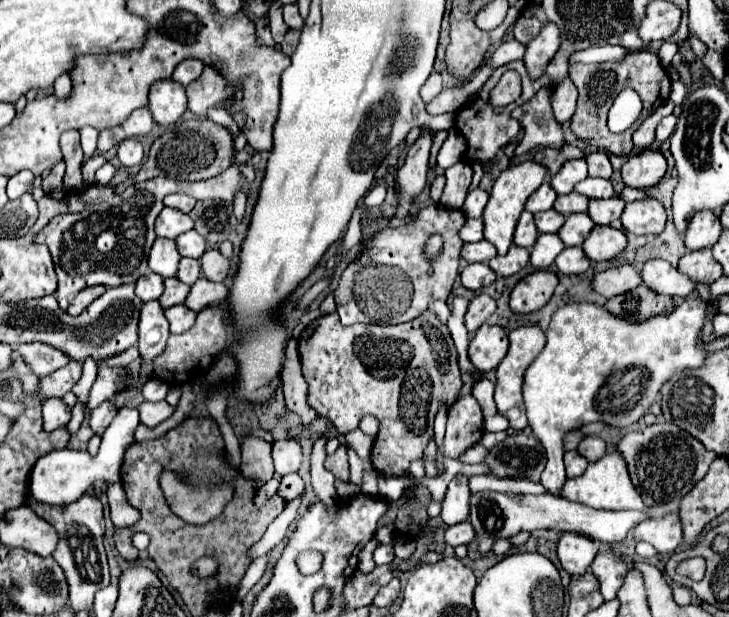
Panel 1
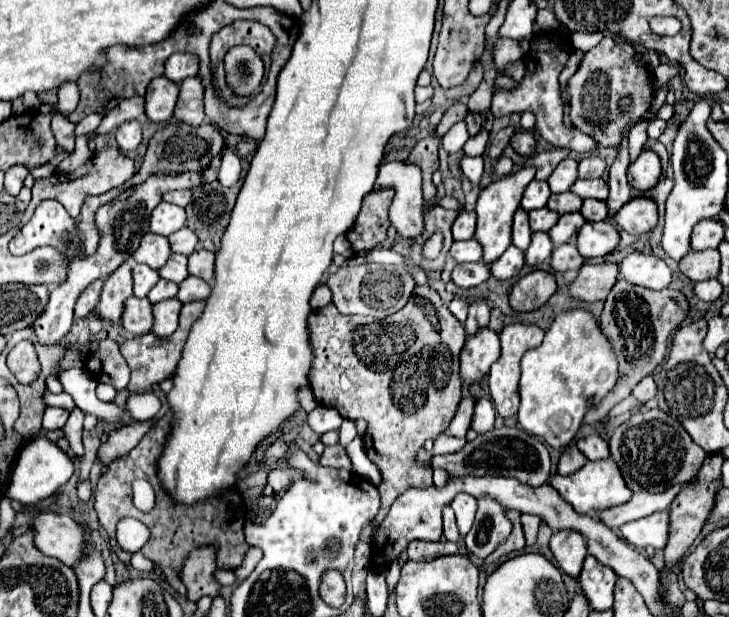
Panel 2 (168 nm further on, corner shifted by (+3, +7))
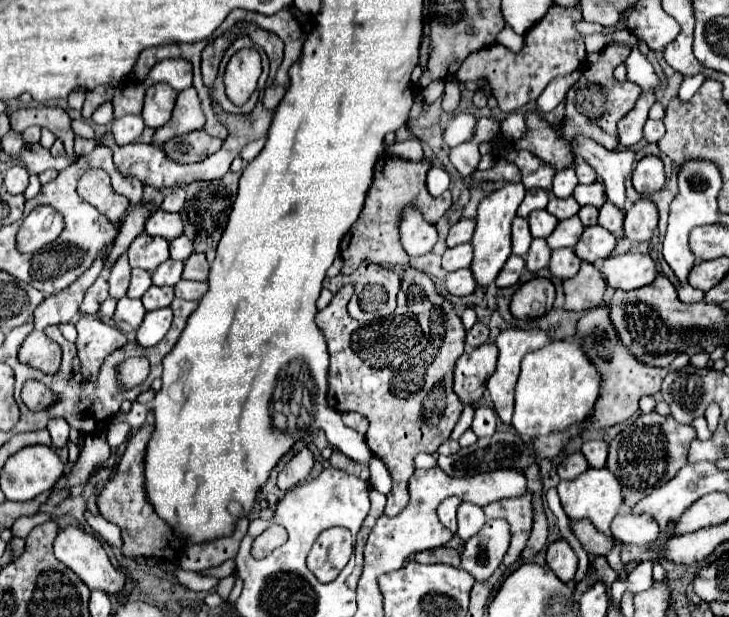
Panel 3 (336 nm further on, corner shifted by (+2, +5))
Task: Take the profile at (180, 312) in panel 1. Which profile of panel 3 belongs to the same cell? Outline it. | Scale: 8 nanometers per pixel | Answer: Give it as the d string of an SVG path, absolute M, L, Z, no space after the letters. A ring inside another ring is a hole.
M170 307L146 313L146 319L140 325L140 329L138 329L136 341L142 347L154 347L154 345L158 345L164 339L164 335L168 333L168 329L172 325L172 317L174 315L172 315Z

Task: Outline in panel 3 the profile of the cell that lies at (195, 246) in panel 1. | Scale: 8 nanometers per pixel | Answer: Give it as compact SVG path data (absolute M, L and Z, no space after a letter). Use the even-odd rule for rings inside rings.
M180 235L170 241L170 257L178 261L186 261L192 255L192 241L186 235Z

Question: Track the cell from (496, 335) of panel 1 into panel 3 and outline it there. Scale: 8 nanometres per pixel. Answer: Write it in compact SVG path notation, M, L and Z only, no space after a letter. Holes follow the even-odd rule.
M484 343L472 353L464 353L454 367L454 391L462 403L474 403L482 397L486 381L496 369L498 349L494 343Z

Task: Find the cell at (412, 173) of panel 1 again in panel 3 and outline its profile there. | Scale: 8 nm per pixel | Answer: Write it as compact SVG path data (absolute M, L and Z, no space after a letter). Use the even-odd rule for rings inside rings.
M404 207L400 213L400 241L410 257L418 257L432 251L438 233L434 225L420 215L418 207Z

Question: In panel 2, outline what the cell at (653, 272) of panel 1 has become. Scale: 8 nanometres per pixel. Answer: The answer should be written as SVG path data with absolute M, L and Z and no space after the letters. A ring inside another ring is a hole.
M631 253L619 263L619 275L631 283L647 289L665 289L671 283L671 269L655 255Z

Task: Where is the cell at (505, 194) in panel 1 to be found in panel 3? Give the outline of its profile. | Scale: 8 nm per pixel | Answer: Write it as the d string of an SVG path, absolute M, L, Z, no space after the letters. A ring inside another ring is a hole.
M506 183L502 189L490 193L484 197L478 205L478 217L476 217L476 231L472 237L472 247L474 247L474 261L472 261L472 273L478 281L478 285L488 285L496 279L500 269L504 267L506 259L512 253L512 243L510 243L510 227L512 219L516 217L516 209L524 199L524 185L522 183Z

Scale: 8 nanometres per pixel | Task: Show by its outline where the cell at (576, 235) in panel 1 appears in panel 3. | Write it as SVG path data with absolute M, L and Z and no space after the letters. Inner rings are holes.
M570 217L558 223L558 227L552 231L552 235L546 239L550 249L560 249L560 247L574 247L584 231L584 225L578 217Z

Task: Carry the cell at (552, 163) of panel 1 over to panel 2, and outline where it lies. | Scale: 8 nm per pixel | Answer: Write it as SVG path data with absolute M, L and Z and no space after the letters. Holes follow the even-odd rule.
M507 145L507 147L503 149L503 155L505 155L505 157L511 157L515 165L521 165L521 167L533 165L533 167L537 169L535 179L547 179L547 177L553 173L553 169L555 169L563 159L567 159L569 149L559 149L559 147L555 147L555 149L545 149L545 151L539 151L539 153L531 155L531 157L527 157L527 159L523 159L521 155L517 155L517 153L513 151L511 145Z

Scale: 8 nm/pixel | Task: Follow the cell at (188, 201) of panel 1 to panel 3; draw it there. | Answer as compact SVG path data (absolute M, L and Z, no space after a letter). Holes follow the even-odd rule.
M174 189L172 193L168 193L168 195L164 197L164 203L162 203L160 207L162 207L164 211L180 211L182 205L184 205L184 201L186 201L184 189Z

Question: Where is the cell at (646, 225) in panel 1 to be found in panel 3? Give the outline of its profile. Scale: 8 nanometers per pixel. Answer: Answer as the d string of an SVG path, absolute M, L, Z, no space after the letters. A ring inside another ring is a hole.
M640 199L626 211L624 235L632 243L642 243L654 235L656 225L658 225L656 205L650 199Z

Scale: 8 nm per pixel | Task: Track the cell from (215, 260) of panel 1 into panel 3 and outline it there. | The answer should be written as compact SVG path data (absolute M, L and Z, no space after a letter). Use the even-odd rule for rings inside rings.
M192 253L188 261L184 263L182 279L194 279L194 281L206 281L210 271L210 263L206 261L204 253Z

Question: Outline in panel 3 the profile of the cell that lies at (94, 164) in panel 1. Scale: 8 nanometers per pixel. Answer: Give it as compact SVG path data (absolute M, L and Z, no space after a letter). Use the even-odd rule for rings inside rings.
M73 119L71 123L72 130L86 139L95 140L95 133L92 127L83 119Z

